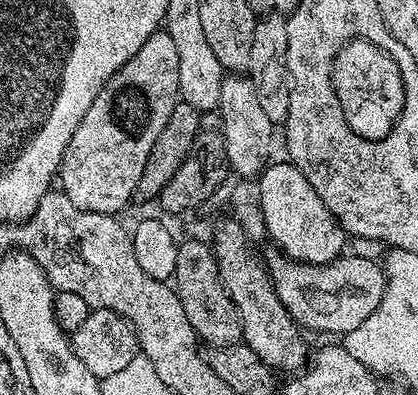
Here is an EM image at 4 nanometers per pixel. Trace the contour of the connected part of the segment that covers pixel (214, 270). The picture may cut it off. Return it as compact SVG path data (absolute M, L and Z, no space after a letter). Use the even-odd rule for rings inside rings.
M185 238L185 243L176 251L176 283L174 290L182 301L186 321L194 329L197 340L212 343L213 348L241 342L240 318L234 301L220 284L216 254L203 239Z

